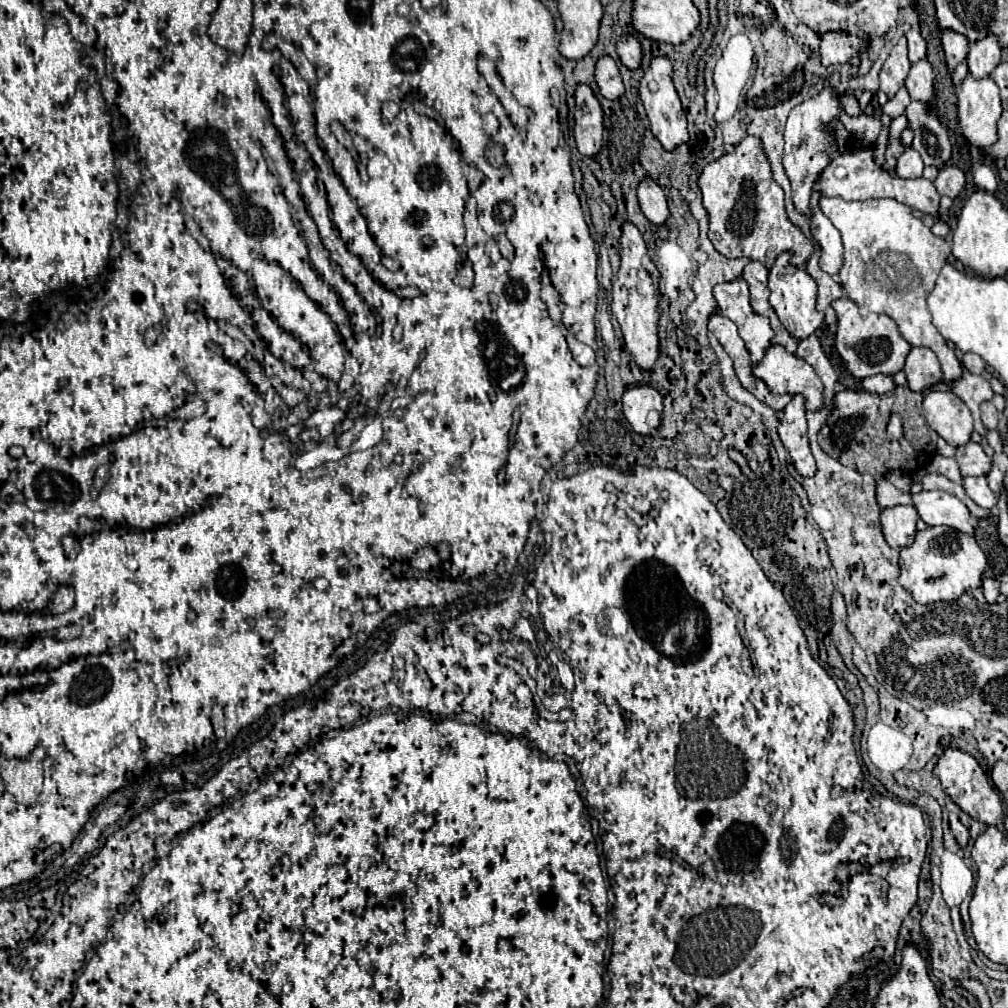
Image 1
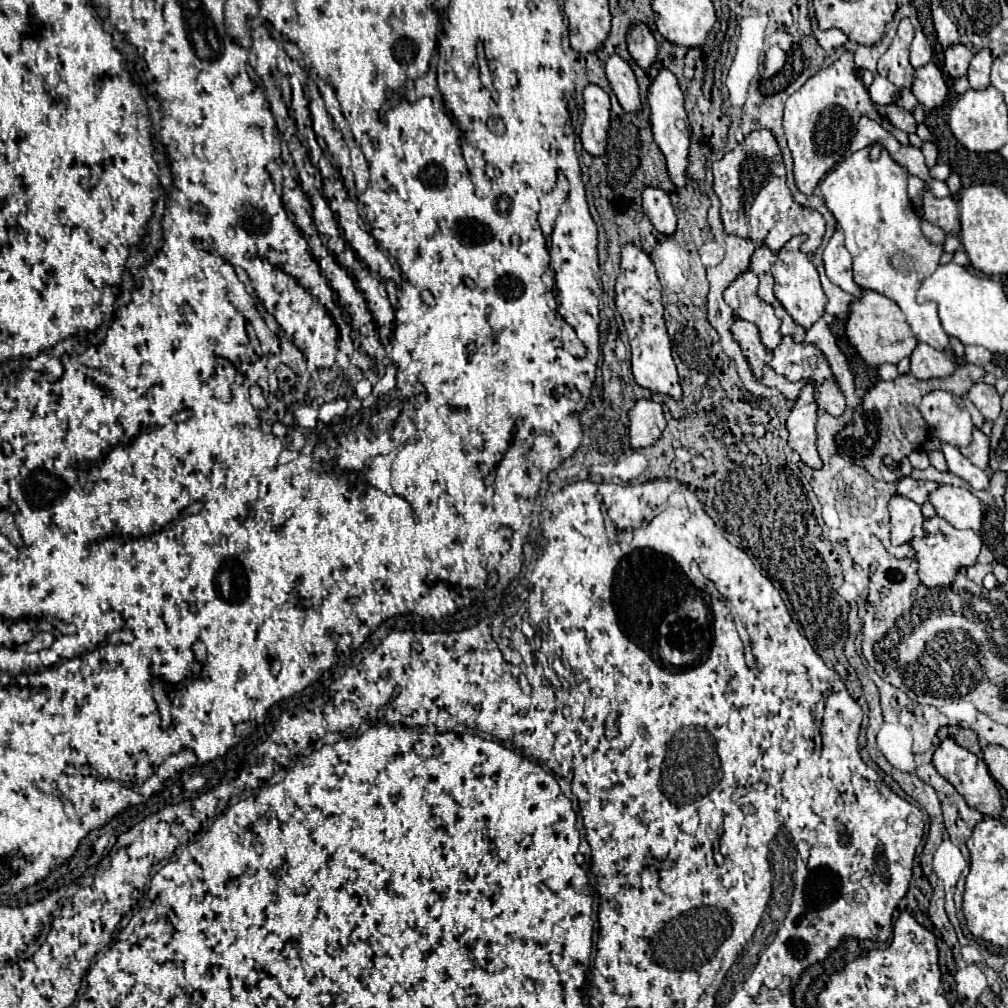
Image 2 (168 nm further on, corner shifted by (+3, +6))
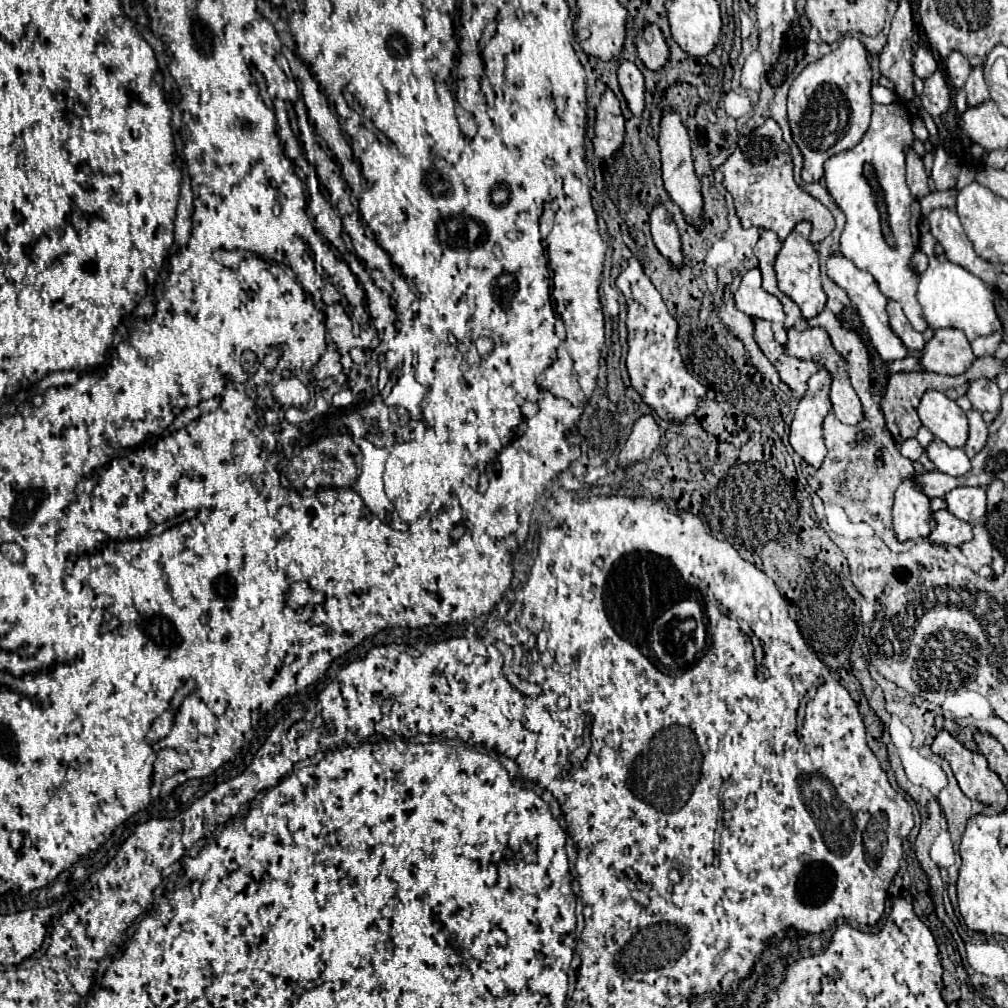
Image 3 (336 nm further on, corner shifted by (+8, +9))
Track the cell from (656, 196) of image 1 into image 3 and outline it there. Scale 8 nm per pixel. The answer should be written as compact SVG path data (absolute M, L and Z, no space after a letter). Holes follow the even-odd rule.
M656 204L650 212L650 228L656 248L676 266L682 266L682 252L680 252L680 236L676 232L676 224L672 222L670 212L664 204Z

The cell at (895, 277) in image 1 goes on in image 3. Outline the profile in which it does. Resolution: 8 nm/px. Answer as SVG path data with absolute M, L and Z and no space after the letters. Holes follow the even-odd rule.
M894 102L888 106L873 103L871 123L866 134L856 144L856 148L840 152L826 160L824 182L832 200L846 216L846 226L840 236L840 252L850 258L856 268L870 272L876 284L880 286L880 292L902 306L912 328L916 332L924 332L928 330L928 322L914 296L920 282L920 274L910 264L912 256L918 252L920 246L920 204L916 198L912 198L904 178L904 148L913 147L915 139L911 121L904 102ZM881 221L889 223L888 228L890 226L896 238L895 250L886 244L886 238L884 240Z

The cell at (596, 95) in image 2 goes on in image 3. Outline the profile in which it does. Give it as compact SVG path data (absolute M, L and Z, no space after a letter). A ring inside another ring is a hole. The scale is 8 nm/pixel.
M606 90L596 106L592 146L600 158L610 158L622 142L624 142L624 118L620 114L620 102L612 90Z

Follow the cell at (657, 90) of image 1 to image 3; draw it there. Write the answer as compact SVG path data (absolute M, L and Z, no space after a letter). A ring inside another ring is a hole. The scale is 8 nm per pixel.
M670 108L664 112L664 116L660 118L660 134L658 134L658 144L660 144L660 152L662 152L662 178L664 178L664 188L668 190L670 198L682 208L684 218L694 224L700 226L702 218L702 196L700 196L700 182L694 174L694 166L692 166L692 156L690 156L690 138L686 132L686 126L680 120L680 114Z

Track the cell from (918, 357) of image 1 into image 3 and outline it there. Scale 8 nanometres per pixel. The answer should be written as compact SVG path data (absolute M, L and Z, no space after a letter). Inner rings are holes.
M956 328L934 330L932 340L920 352L920 366L926 372L956 376L962 374L974 360L970 342Z

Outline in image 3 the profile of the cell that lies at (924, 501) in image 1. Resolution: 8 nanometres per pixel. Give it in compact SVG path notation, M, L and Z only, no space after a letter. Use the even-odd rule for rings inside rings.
M958 486L950 490L946 496L946 510L954 514L958 520L968 524L976 524L986 514L986 490L984 488L966 488Z

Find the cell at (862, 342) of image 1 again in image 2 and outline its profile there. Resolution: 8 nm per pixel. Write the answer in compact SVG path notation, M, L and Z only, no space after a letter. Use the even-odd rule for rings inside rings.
M865 291L861 299L851 303L851 315L847 319L847 337L859 355L865 359L867 365L881 365L881 363L899 363L903 357L909 357L917 347L917 339L905 321L903 311L891 299L881 293Z

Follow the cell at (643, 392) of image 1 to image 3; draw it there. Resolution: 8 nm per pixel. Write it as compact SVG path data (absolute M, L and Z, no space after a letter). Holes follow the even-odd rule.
M644 414L634 422L632 434L620 450L620 466L628 466L636 460L648 460L654 448L660 442L660 426L656 424L652 414Z

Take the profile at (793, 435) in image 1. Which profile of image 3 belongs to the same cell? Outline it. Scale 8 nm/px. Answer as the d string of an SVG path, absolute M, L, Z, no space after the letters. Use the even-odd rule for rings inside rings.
M818 370L808 380L808 390L798 402L796 416L790 428L792 448L814 468L820 468L826 456L826 446L822 442L822 420L830 412L830 374Z

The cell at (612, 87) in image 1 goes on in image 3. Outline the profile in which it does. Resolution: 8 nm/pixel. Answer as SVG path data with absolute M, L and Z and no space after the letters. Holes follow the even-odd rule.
M622 60L618 66L618 84L626 98L626 104L634 116L640 116L644 110L644 76L634 62Z

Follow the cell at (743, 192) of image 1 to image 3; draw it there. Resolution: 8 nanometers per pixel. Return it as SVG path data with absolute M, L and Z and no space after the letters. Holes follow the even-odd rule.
M772 118L766 120L760 128L752 130L748 136L744 136L744 152L736 148L718 170L724 174L722 184L734 198L736 214L742 226L774 230L780 242L784 242L786 236L794 230L794 226L802 220L812 224L810 232L812 244L822 242L832 232L834 218L830 210L796 186L792 178L790 148L782 140L782 130Z

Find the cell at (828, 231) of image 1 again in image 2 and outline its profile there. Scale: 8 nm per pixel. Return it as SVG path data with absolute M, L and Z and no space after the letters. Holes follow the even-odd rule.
M835 231L831 241L827 243L825 251L823 251L823 263L825 263L825 271L827 277L841 287L845 293L851 293L853 297L863 297L863 289L853 281L853 257L849 255L849 251L843 247L843 235L841 231Z

